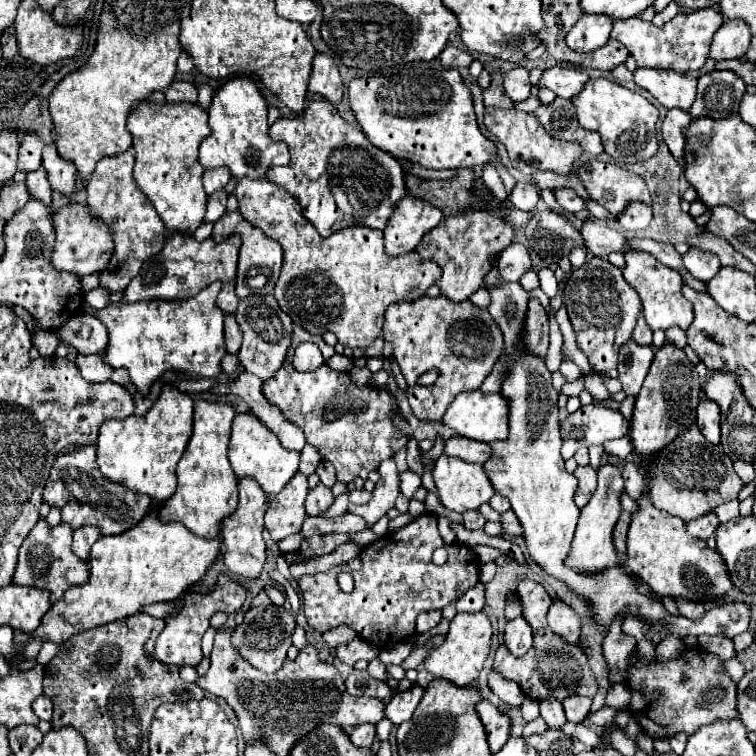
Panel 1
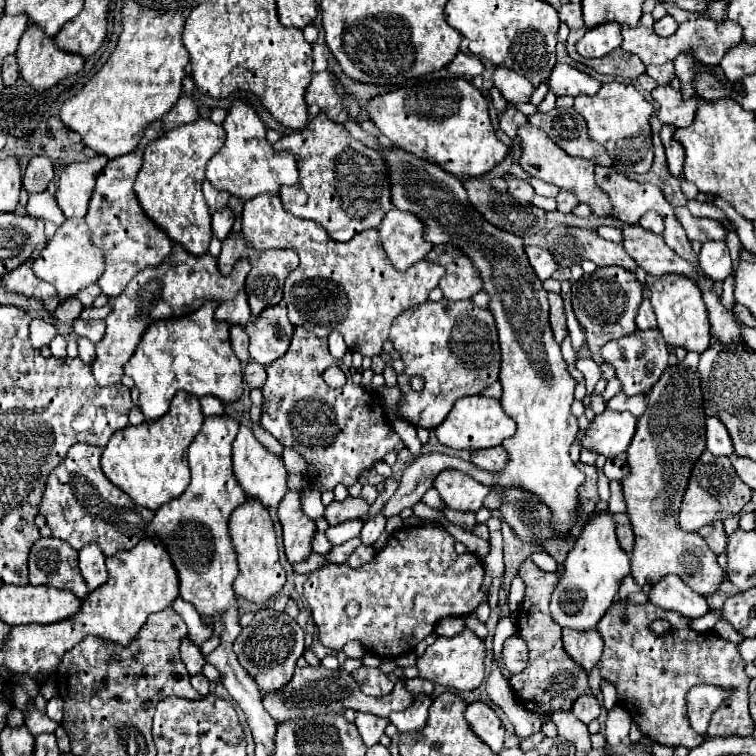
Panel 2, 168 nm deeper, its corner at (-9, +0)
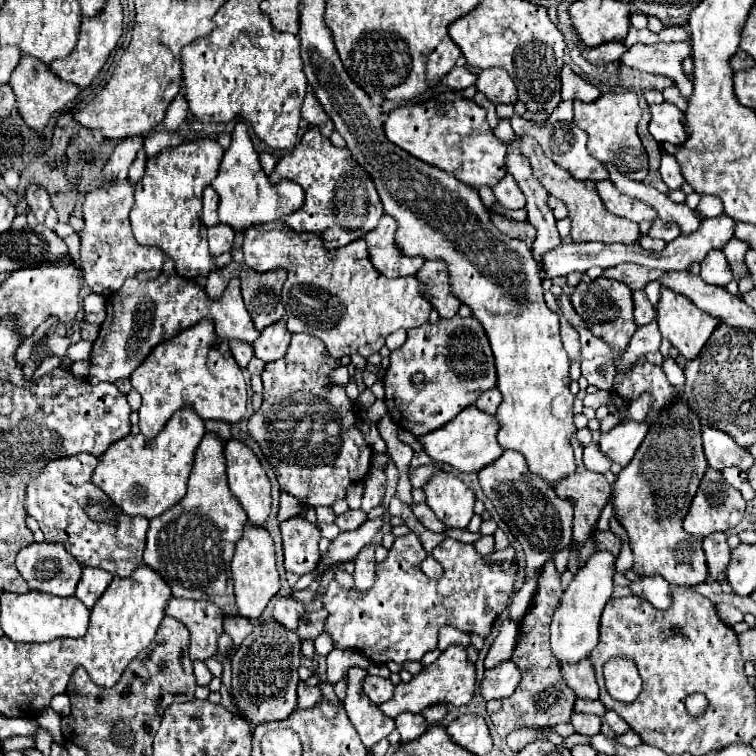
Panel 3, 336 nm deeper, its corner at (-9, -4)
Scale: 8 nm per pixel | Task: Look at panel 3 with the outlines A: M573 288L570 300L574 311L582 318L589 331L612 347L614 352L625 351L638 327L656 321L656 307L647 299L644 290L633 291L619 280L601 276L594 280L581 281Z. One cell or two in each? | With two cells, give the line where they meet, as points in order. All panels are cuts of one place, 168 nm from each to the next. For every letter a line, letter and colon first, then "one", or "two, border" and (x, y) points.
A: two, border (633, 291), (633, 319), (637, 327)

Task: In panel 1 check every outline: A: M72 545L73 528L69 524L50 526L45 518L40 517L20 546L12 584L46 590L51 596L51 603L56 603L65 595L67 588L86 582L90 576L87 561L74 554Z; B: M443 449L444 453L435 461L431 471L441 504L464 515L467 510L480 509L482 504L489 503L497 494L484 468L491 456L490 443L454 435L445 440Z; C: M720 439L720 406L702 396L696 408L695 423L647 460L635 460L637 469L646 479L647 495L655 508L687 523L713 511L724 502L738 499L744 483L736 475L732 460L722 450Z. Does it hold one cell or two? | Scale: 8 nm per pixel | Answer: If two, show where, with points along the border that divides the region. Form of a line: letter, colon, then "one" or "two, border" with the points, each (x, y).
A: one
B: two, border (443, 454), (457, 456), (466, 461), (478, 462), (483, 465)
C: two, border (695, 422), (699, 431), (709, 442), (718, 444)

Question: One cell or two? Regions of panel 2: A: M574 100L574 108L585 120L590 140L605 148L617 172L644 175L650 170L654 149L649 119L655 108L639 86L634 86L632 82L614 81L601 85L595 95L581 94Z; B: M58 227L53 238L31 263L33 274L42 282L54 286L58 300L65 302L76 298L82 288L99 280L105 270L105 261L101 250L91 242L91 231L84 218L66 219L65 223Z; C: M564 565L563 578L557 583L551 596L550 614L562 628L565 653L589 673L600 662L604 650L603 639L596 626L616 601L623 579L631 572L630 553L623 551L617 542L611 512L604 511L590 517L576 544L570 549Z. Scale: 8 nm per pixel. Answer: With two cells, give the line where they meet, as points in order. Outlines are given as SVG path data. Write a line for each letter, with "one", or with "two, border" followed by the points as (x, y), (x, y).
A: one
B: one
C: two, border (562, 629), (565, 627), (571, 627), (575, 630), (595, 629)

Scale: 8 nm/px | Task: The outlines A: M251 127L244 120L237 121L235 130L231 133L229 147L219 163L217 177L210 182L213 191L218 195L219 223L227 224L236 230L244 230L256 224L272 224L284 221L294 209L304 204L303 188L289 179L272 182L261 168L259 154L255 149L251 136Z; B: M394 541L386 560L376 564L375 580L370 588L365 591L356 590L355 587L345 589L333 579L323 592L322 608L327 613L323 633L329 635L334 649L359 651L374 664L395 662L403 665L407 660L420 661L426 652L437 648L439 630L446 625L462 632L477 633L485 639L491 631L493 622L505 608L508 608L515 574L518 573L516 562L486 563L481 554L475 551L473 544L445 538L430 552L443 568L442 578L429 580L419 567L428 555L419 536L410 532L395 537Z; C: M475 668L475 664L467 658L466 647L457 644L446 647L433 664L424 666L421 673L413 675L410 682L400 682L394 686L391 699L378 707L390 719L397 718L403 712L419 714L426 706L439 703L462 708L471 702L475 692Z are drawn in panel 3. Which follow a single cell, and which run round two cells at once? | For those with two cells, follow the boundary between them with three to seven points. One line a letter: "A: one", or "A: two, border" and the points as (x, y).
A: one
B: one
C: one

